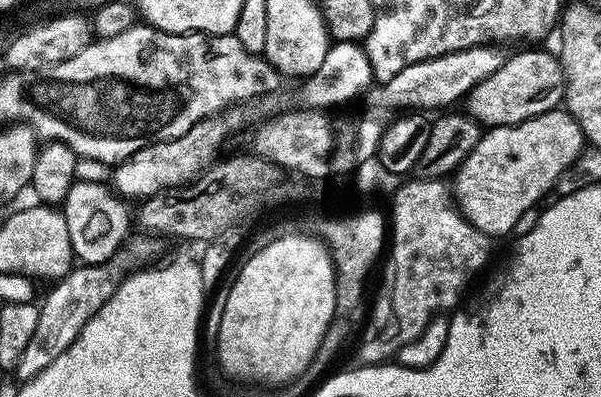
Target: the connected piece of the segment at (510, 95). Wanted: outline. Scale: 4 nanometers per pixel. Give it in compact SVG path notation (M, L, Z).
M522 50L507 57L494 76L486 76L469 92L466 110L485 127L513 126L557 109L565 98L566 75L559 57L548 50Z

